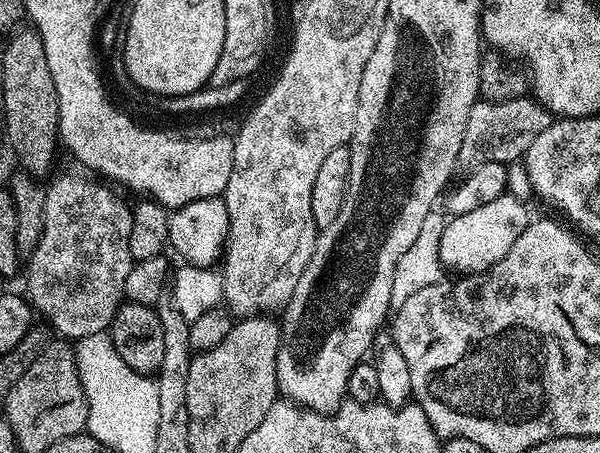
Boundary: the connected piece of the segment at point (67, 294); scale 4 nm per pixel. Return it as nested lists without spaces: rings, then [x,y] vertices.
[[[61,175],[53,184],[45,187],[43,237],[39,237],[39,245],[35,245],[33,252],[28,255],[27,270],[24,272],[29,303],[40,314],[41,311],[45,314],[44,322],[53,331],[57,330],[61,334],[58,336],[65,341],[91,337],[91,333],[99,333],[108,328],[123,302],[127,273],[134,265],[129,252],[133,224],[130,204],[112,195],[105,188],[108,186],[104,182],[89,179],[80,179],[77,175]]]

